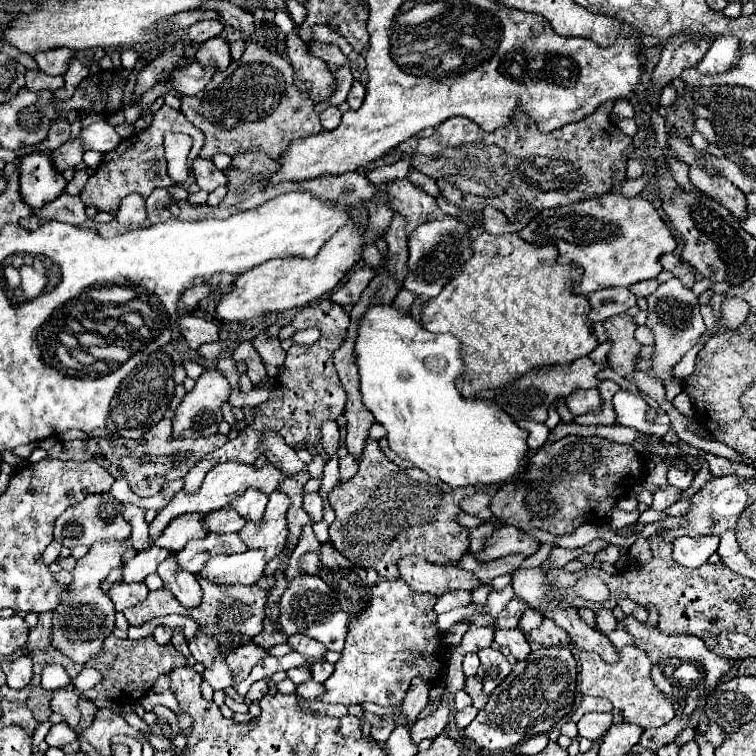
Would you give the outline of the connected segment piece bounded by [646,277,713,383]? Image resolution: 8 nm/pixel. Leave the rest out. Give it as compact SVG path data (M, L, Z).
M670 279L662 283L650 297L648 297L648 319L646 327L654 335L654 353L652 353L652 367L648 369L650 375L654 375L660 383L672 377L674 365L696 345L696 341L702 337L706 331L706 325L702 321L700 309L698 309L698 299L703 292L710 289L712 282L708 279L702 279L694 284L692 291L686 289L678 279Z

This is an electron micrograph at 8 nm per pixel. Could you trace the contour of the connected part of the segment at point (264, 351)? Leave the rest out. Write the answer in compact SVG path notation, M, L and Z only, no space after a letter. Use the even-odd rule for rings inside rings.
M260 333L252 343L254 343L258 355L262 357L262 361L266 365L274 365L274 367L282 367L284 365L286 351L282 349L282 345L280 345L280 341L276 337L268 337L266 333Z

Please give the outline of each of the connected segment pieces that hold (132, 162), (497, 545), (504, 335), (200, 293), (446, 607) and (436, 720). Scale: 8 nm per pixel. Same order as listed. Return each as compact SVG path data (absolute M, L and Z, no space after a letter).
M162 105L154 113L154 121L148 129L134 133L132 137L124 139L116 149L108 151L102 159L102 165L96 169L96 173L88 179L84 185L80 197L86 205L96 205L100 211L110 211L116 213L120 207L120 201L130 195L130 193L140 193L142 197L148 197L156 187L170 187L174 181L166 173L166 157L164 157L164 133L166 131L180 131L180 133L190 133L194 139L192 151L190 151L190 161L198 157L202 145L204 145L204 135L194 129L194 125L182 115L182 111L176 111L168 105Z
M502 525L484 541L484 547L478 553L470 551L470 555L474 555L474 559L478 561L492 561L498 557L514 555L514 553L532 555L536 553L538 545L540 545L538 539L526 535L522 529L512 525Z
M482 233L472 241L472 251L474 255L464 263L460 277L448 281L440 295L422 307L422 325L428 331L452 333L462 345L462 361L466 369L460 377L460 387L468 387L470 393L498 389L534 367L572 363L598 345L588 319L590 303L586 297L572 293L574 269L558 263L554 245L538 247L520 239L518 233Z
M202 283L202 285L192 285L192 287L188 287L188 289L180 295L180 303L182 303L184 307L194 307L194 305L198 305L200 299L204 299L204 297L208 297L208 295L210 295L210 289L208 289L206 283Z
M448 591L438 599L434 611L444 613L444 611L450 611L454 607L466 607L470 601L472 601L472 595L468 591Z
M442 701L432 715L428 715L428 717L424 717L424 719L418 719L418 721L410 727L412 741L420 743L422 739L434 739L434 737L438 737L440 731L448 725L448 715L450 715L450 709L448 709L448 705Z

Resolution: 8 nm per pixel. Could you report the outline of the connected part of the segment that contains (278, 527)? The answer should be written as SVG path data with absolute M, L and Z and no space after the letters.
M272 493L266 505L264 517L258 523L246 523L240 529L240 539L248 549L264 549L266 561L272 561L284 547L288 537L286 527L286 511L290 507L290 497L284 493Z

